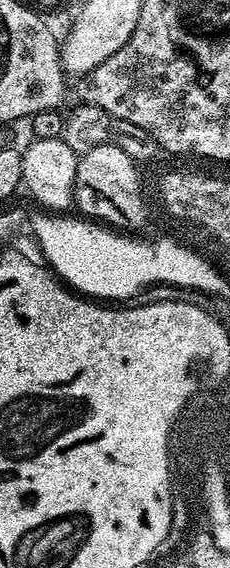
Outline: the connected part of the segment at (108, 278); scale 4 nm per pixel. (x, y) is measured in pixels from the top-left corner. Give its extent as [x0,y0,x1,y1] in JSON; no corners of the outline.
[31,211,204,301]

